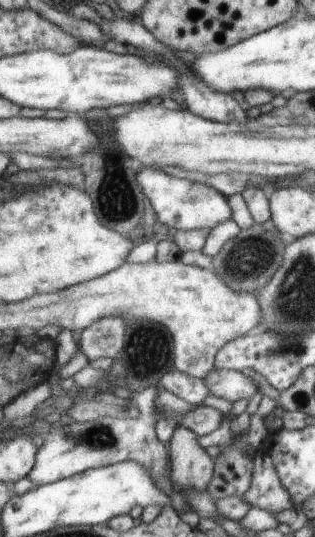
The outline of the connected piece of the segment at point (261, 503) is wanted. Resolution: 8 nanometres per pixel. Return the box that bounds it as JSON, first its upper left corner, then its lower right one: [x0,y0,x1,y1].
[241,448,294,513]

